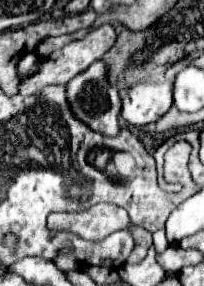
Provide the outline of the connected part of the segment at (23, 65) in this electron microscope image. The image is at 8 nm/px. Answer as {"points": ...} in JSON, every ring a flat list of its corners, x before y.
{"points":[[28,53,22,56,22,58,19,60,16,70,17,74,20,79,23,79,23,75,25,72,27,72,30,67,38,60,38,56,36,53]]}

